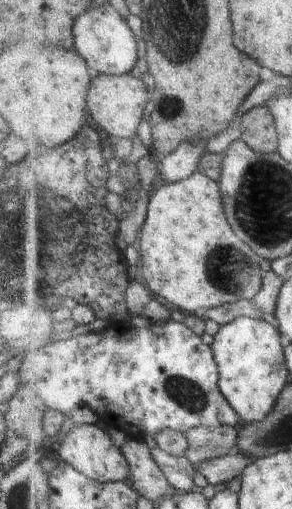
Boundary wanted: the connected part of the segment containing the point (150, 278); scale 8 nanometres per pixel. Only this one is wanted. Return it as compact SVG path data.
M197 171L191 178L180 180L176 183L165 182L158 185L158 190L149 201L148 214L145 219L144 228L142 229L143 240L141 240L141 254L143 254L143 270L145 284L151 288L153 294L164 301L169 301L177 308L185 310L184 314L196 315L206 318L209 309L215 309L221 306L229 306L231 303L247 299L252 301L264 288L263 266L260 266L262 258L256 250L251 250L249 244L245 244L241 238L237 238L235 230L231 228L231 222L225 214L224 196L220 183L213 180L210 176Z

